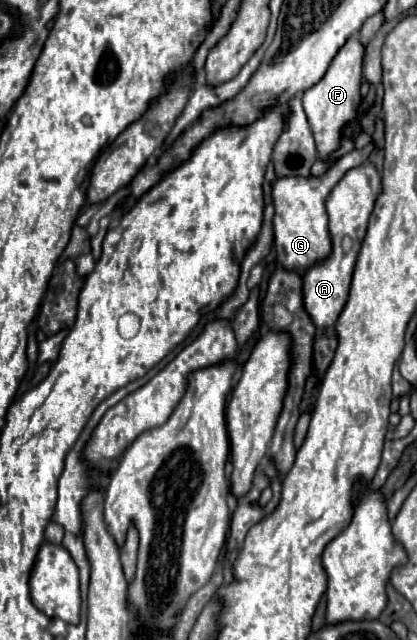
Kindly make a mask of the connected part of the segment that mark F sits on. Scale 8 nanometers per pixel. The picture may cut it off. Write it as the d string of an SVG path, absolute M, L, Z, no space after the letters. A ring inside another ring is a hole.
M354 35L336 53L336 57L332 59L326 75L314 87L310 87L304 93L304 99L302 99L304 101L304 111L308 115L308 123L310 123L310 129L314 133L314 139L316 139L318 157L324 159L324 161L328 161L330 155L334 151L338 151L344 125L356 119L356 111L358 111L358 105L362 101L362 95L360 95L362 57L364 57L364 47L360 43L360 39Z

